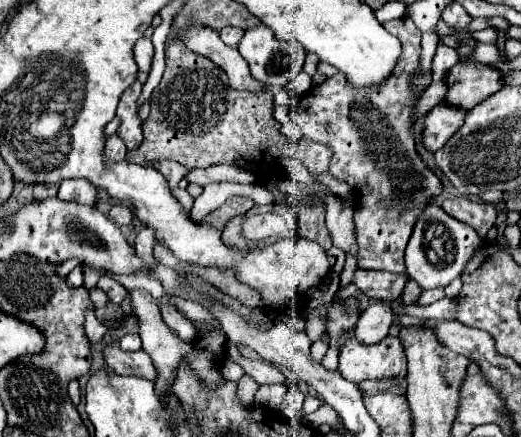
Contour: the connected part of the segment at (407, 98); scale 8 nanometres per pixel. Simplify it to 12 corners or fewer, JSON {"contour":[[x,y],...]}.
{"contour":[[419,29],[391,77],[339,71],[301,99],[307,139],[359,193],[359,269],[405,275],[415,219],[443,187],[417,155],[409,85]]}

